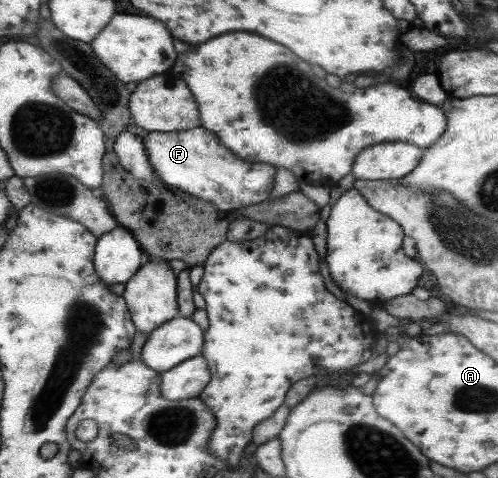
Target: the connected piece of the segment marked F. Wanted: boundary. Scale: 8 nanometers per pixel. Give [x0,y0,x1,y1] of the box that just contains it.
[143,127,277,210]

